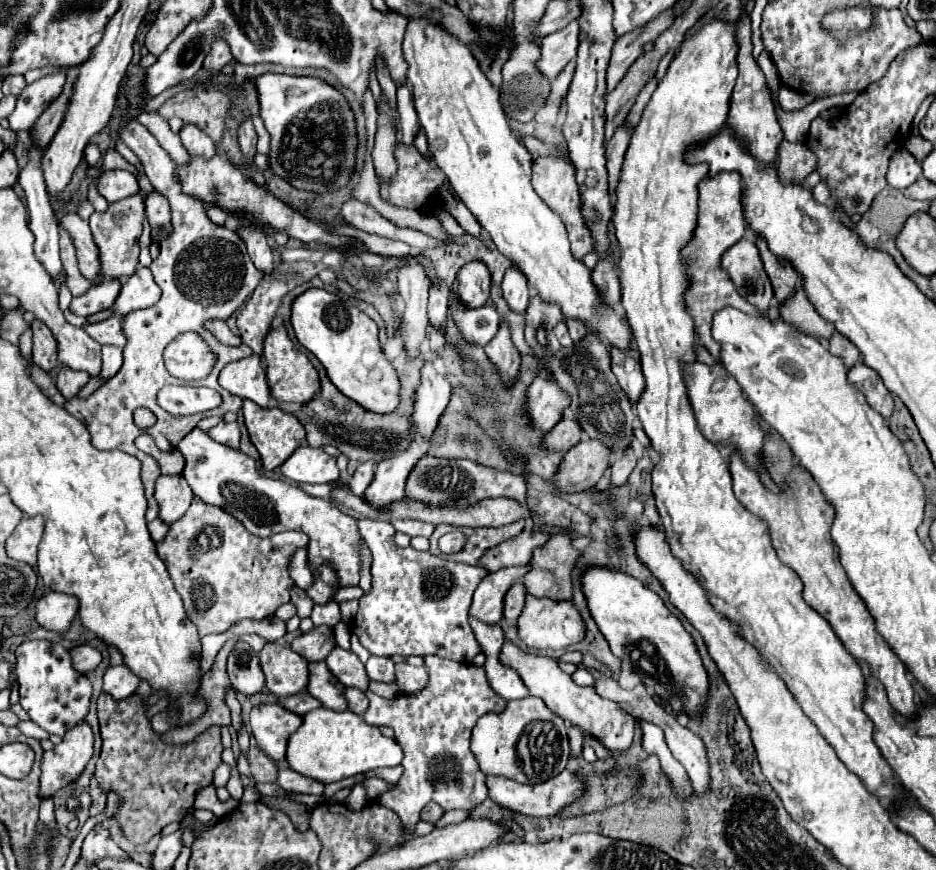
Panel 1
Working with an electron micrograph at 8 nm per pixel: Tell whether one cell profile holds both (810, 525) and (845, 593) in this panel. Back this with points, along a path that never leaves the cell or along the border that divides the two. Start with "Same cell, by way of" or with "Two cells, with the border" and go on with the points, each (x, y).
Same cell, by way of (828, 562)

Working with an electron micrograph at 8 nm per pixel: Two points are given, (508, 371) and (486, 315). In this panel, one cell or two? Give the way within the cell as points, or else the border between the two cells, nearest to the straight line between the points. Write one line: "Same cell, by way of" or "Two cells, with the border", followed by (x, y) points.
Two cells, with the border (484, 347), (495, 338), (503, 320)

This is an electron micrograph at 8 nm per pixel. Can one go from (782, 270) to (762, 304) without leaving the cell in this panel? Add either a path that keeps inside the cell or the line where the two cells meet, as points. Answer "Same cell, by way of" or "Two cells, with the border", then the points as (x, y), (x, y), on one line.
Two cells, with the border (751, 236), (755, 246), (759, 249), (765, 272), (770, 278), (774, 297)

